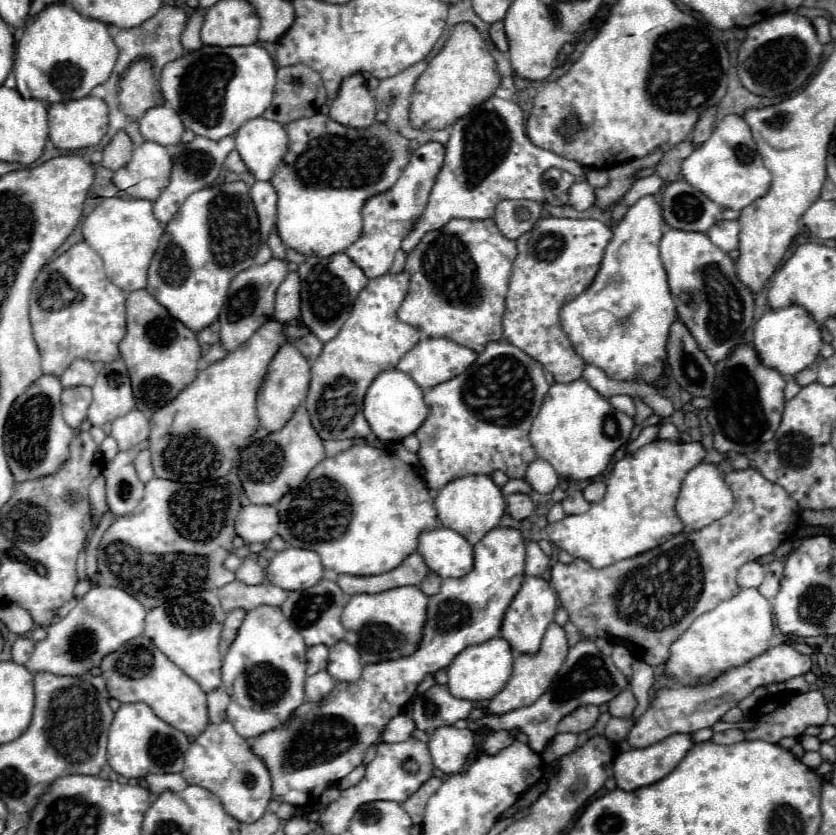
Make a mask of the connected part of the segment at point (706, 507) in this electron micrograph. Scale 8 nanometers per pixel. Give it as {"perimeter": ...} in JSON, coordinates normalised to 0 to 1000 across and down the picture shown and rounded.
{"perimeter":[[[836,554],[822,566],[815,581],[815,588],[810,593],[810,602],[807,602],[807,612],[812,622],[817,624],[819,634],[841,634],[843,629],[853,626],[855,622],[862,622],[867,614],[874,612],[877,593],[865,572],[867,575],[867,569],[850,554]]]}

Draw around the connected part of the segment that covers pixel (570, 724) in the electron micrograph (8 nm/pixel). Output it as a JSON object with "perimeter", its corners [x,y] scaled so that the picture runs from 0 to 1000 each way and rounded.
{"perimeter":[[[700,844],[700,847],[688,849],[678,859],[673,859],[666,875],[669,878],[697,878],[707,873],[714,866],[714,861],[717,861],[717,847]]]}

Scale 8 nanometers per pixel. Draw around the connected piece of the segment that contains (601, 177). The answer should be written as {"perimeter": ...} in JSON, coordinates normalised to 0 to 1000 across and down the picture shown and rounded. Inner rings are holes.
{"perimeter":[[[707,202],[702,207],[702,217],[709,224],[721,224],[721,222],[726,222],[726,205],[724,202]]]}

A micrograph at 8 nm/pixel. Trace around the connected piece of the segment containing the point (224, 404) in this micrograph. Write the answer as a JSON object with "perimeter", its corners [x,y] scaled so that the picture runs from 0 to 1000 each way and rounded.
{"perimeter":[[[329,382],[319,384],[293,413],[238,444],[226,463],[221,463],[202,485],[183,495],[178,540],[188,571],[217,578],[262,574],[274,566],[279,550],[295,533],[298,523],[300,532],[329,517],[310,509],[307,468],[312,466],[322,432],[327,430],[336,408],[341,408],[339,392],[341,387]]]}

